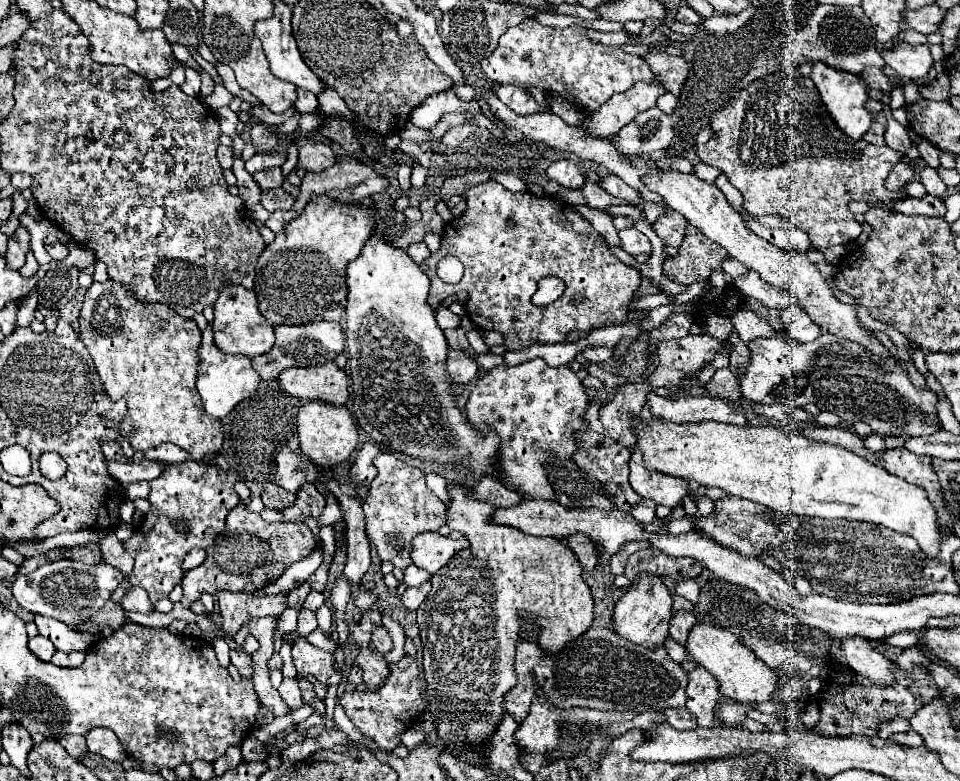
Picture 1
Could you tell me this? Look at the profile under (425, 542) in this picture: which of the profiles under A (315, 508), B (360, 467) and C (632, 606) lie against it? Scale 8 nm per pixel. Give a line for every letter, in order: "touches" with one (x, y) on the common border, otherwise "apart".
A: apart
B: apart
C: apart

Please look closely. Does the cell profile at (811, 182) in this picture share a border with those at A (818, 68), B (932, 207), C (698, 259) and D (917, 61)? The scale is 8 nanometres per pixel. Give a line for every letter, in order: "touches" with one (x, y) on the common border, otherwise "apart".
A: touches (830, 114)
B: touches (899, 200)
C: apart
D: apart

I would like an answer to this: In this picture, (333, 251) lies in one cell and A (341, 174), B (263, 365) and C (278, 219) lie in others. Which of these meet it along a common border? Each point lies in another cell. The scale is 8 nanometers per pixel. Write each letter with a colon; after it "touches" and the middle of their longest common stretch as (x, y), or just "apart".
A: touches (332, 199)
B: touches (298, 324)
C: touches (287, 223)

